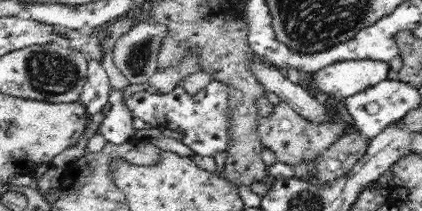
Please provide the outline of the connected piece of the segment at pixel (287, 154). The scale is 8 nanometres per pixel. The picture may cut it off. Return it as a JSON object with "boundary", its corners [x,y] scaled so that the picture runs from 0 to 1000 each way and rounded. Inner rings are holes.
{"boundary":[[[773,455],[758,460],[756,474],[775,517],[775,569],[770,573],[727,569],[690,498],[675,502],[671,483],[666,483],[666,502],[649,502],[647,550],[614,559],[607,635],[614,640],[618,692],[647,716],[659,763],[690,787],[716,763],[756,754],[765,716],[773,716],[799,654],[808,654],[808,635],[818,640],[832,611],[829,588],[822,583],[829,555],[818,531],[813,474],[799,479]]]}

